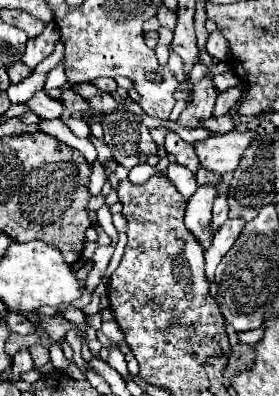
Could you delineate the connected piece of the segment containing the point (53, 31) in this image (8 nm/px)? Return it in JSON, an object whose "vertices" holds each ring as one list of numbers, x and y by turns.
{"vertices":[[51,21,51,23,47,23,47,27,43,29,43,33,39,37,33,37,27,41,25,55,21,57,23,63,27,63,29,67,37,67,47,55,53,53,57,41,59,41,59,29]]}

